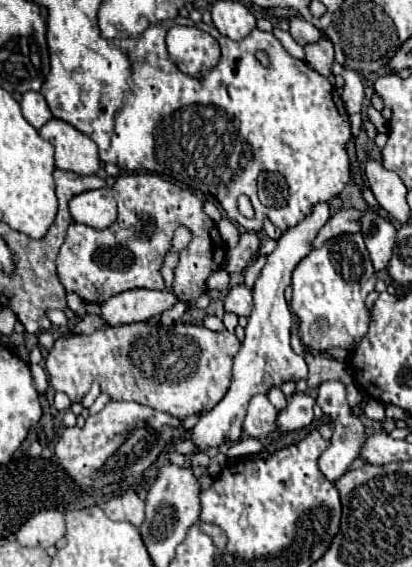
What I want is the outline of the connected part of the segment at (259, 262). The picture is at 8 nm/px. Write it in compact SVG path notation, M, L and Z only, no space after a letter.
M260 256L260 258L256 258L254 260L254 264L252 266L248 266L246 268L246 272L244 272L244 282L242 282L242 286L244 288L252 288L254 286L254 280L256 280L256 276L260 274L260 270L262 270L262 266L266 264L266 258L264 256Z

